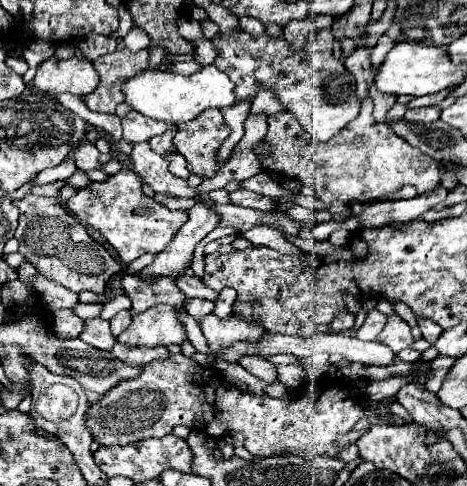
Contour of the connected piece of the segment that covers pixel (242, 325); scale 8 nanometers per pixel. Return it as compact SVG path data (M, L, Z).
M207 315L201 323L201 331L209 343L209 349L221 351L231 347L235 341L253 341L259 339L265 329L259 323L249 323L239 315L231 315L229 319L219 319L215 315Z

